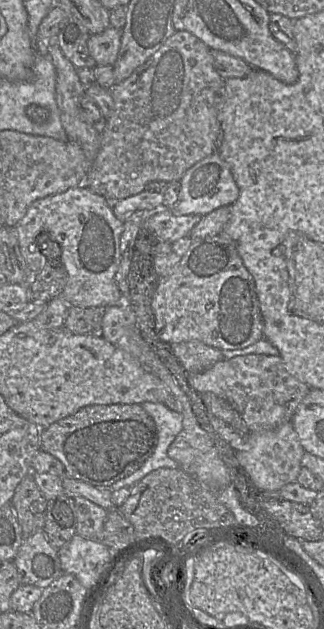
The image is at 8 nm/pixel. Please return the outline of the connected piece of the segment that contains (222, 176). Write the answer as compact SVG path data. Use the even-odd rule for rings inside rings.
M216 151L190 167L185 172L180 183L180 200L172 208L175 214L205 216L215 209L232 205L240 195L229 165Z

